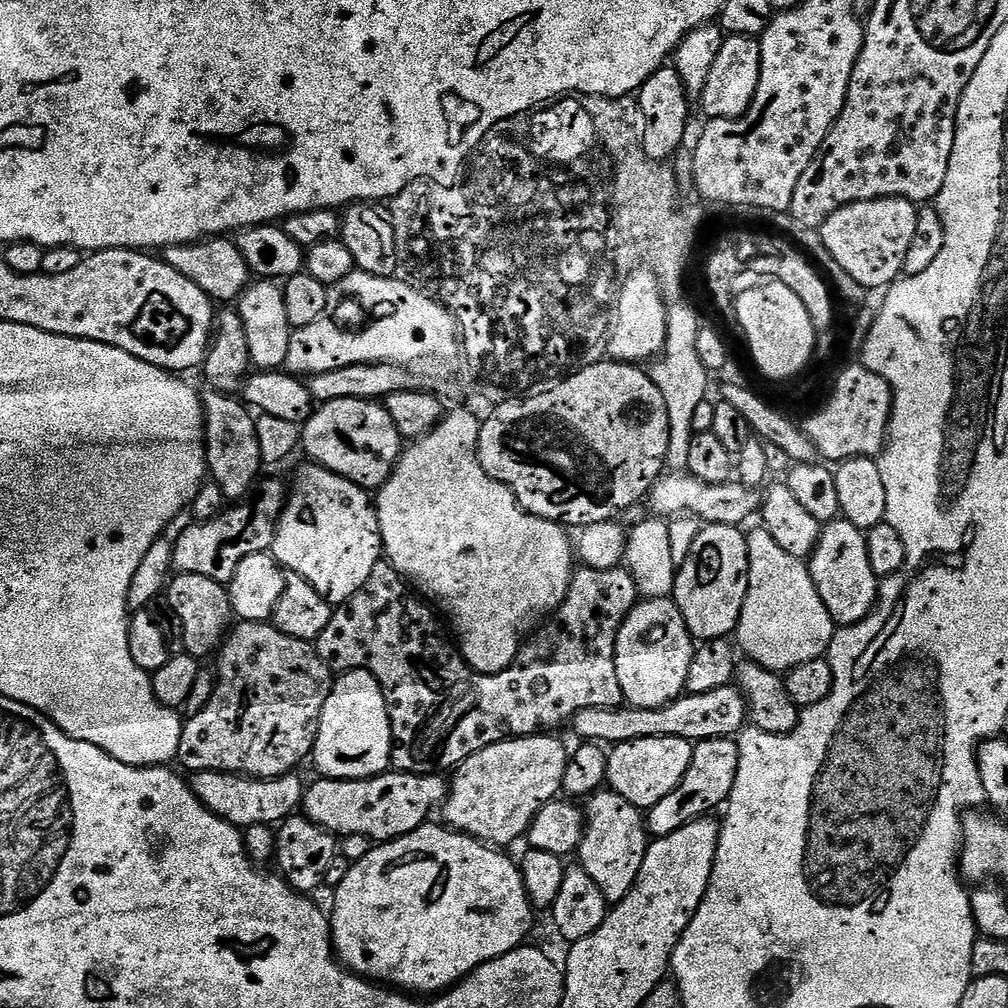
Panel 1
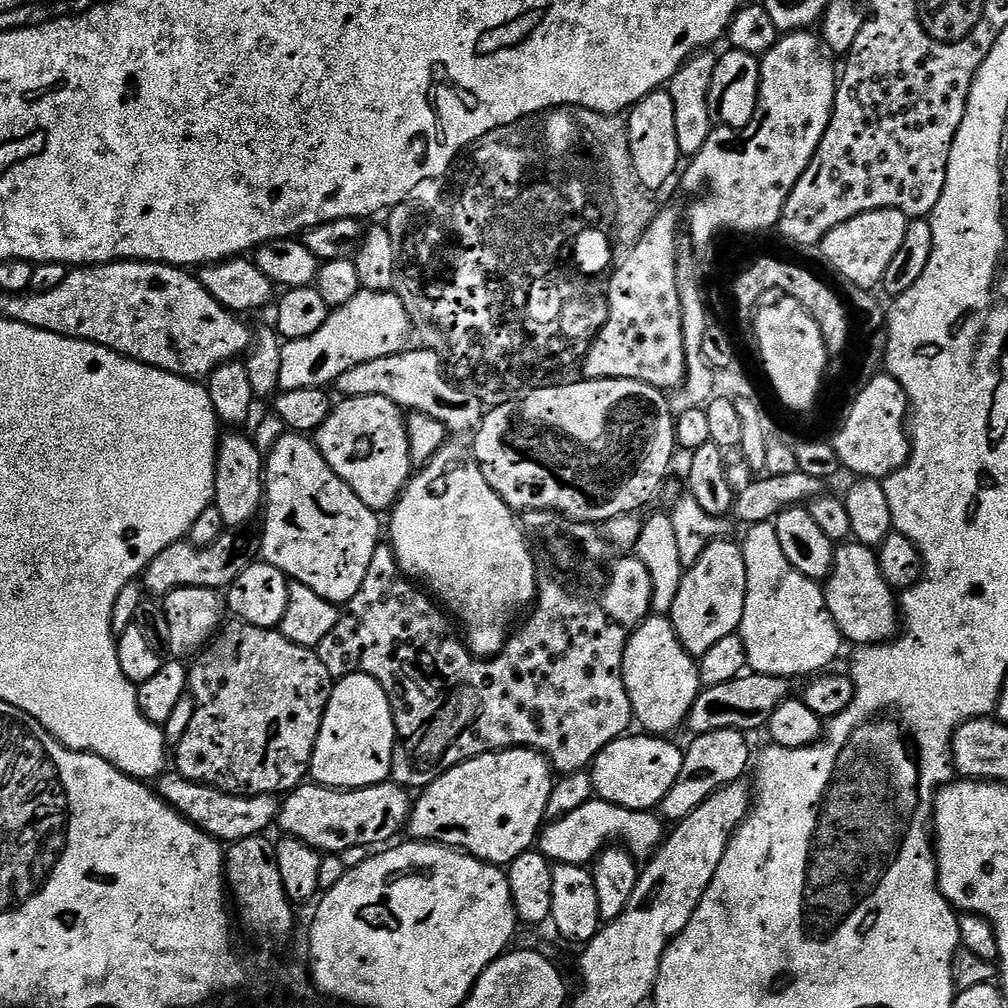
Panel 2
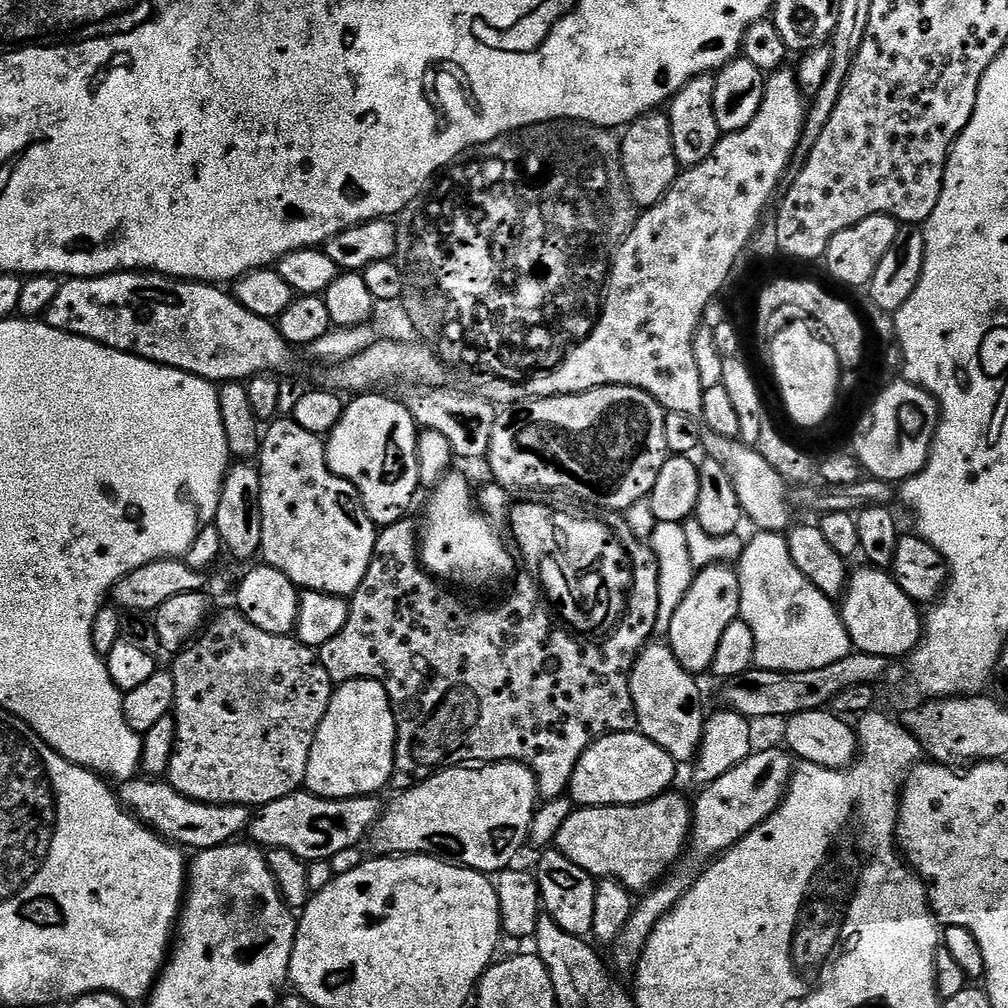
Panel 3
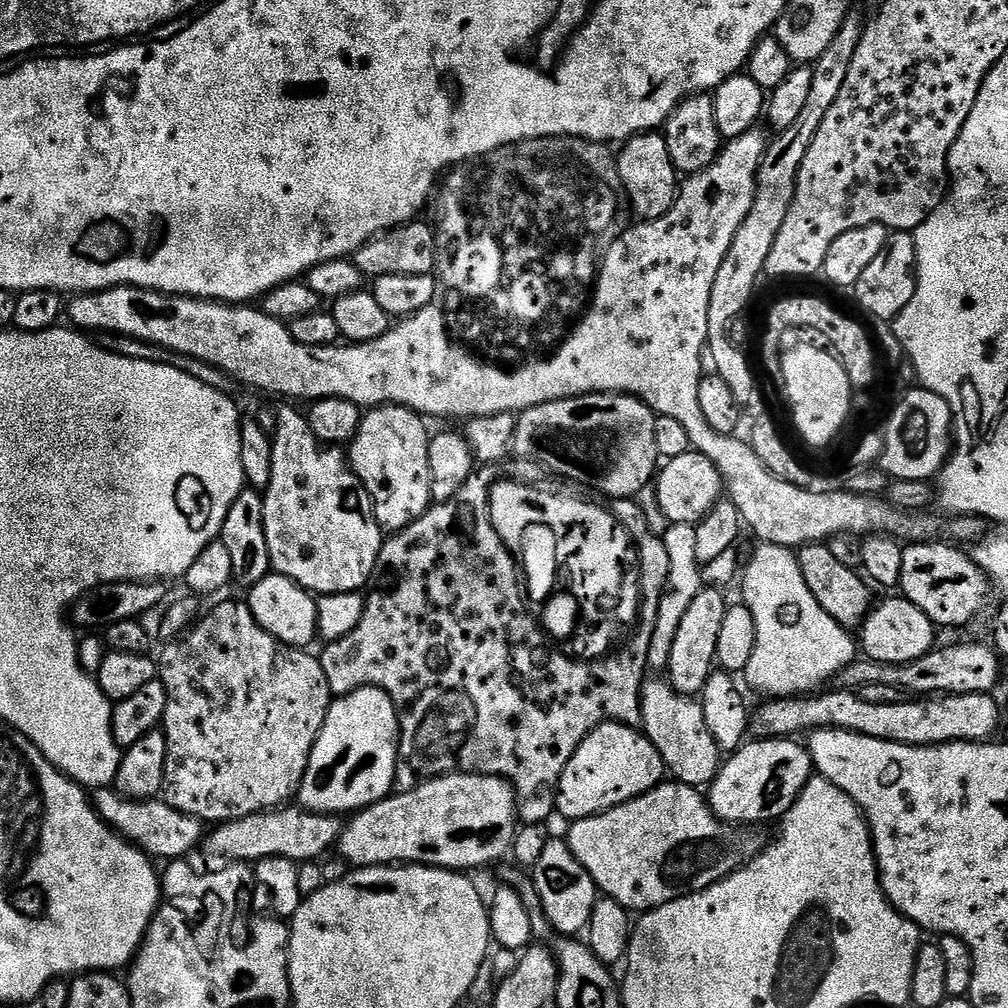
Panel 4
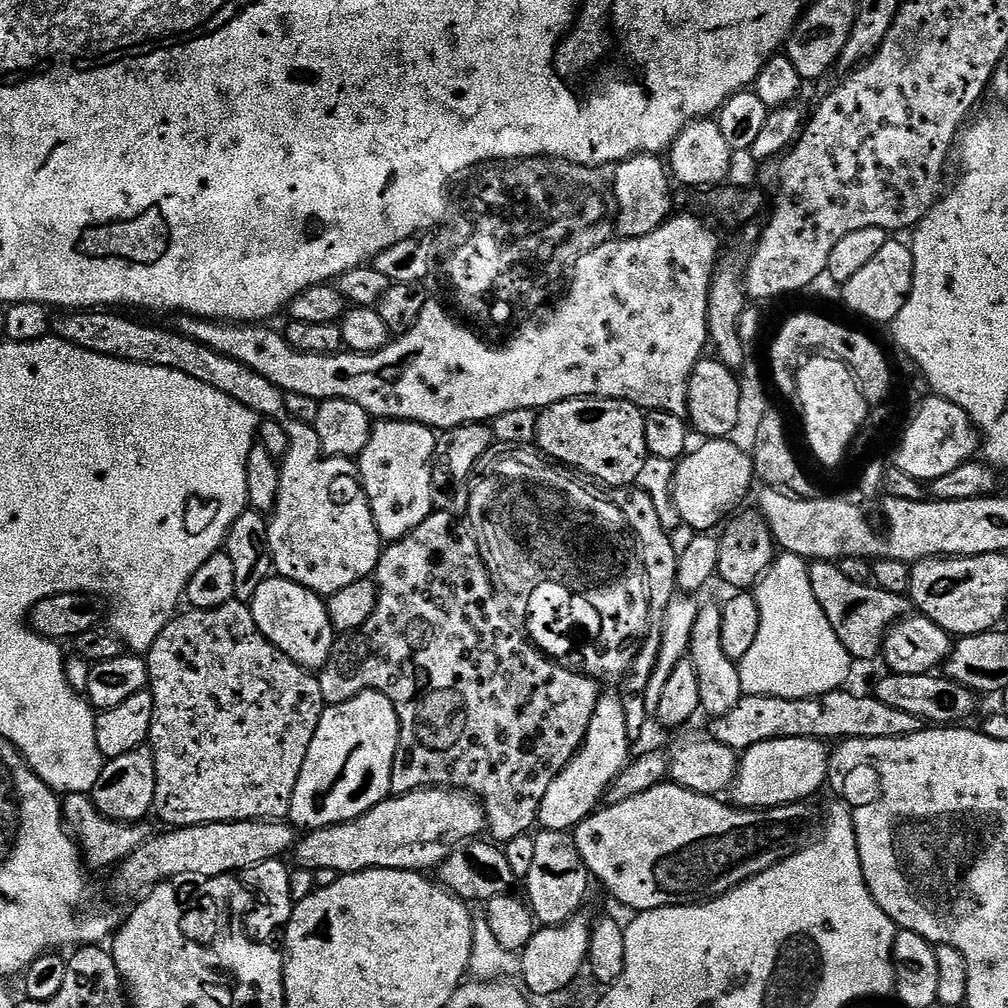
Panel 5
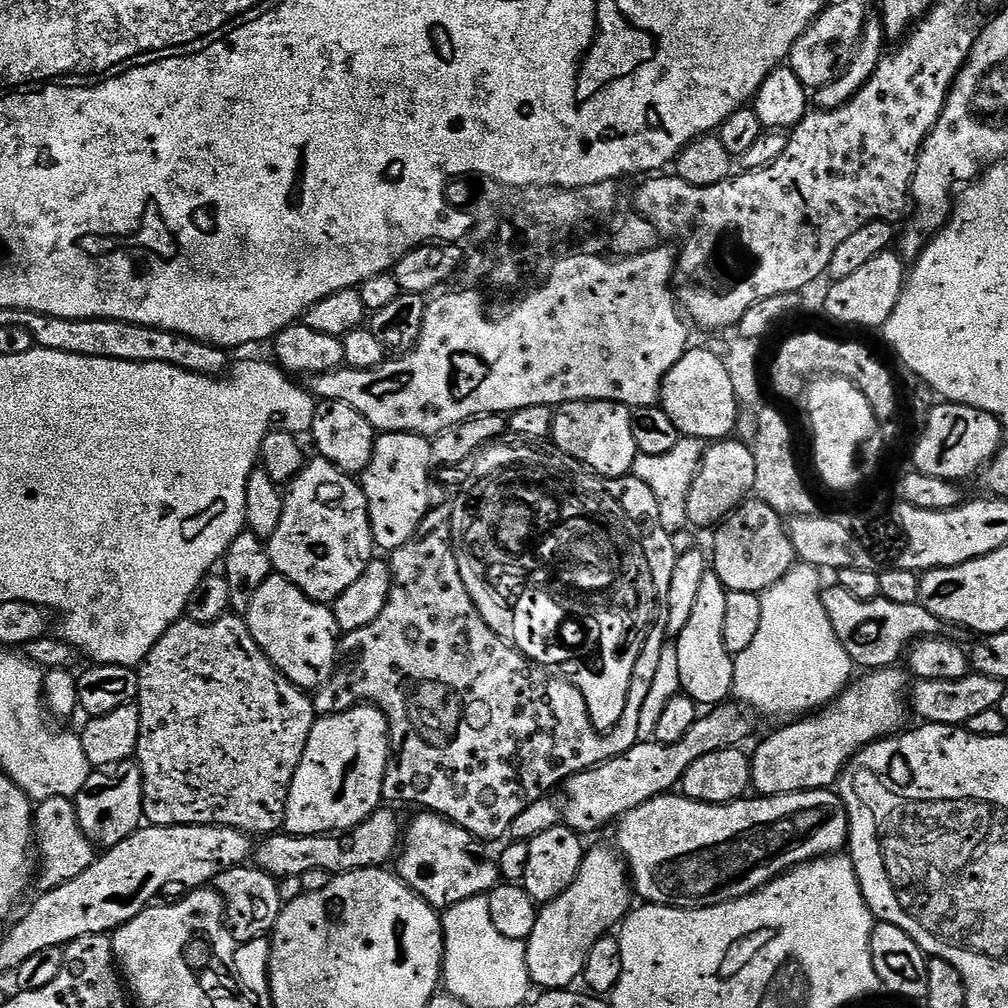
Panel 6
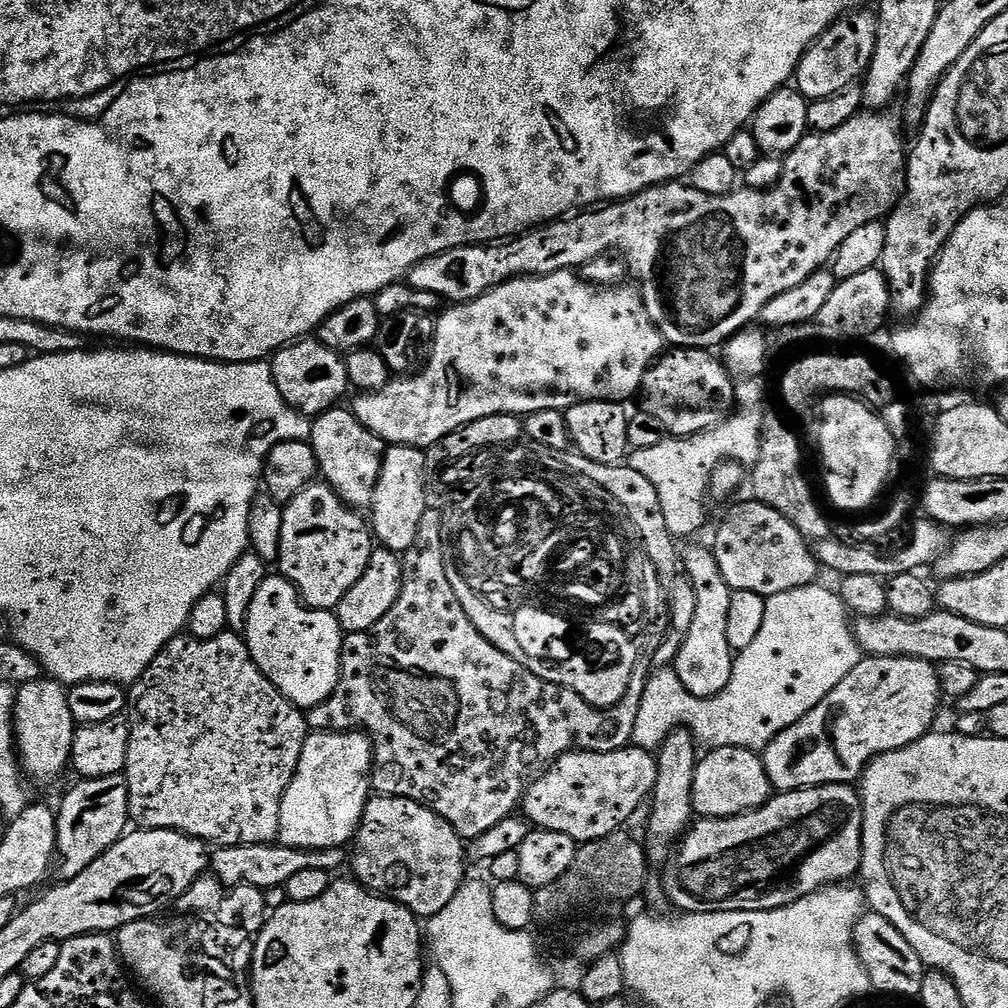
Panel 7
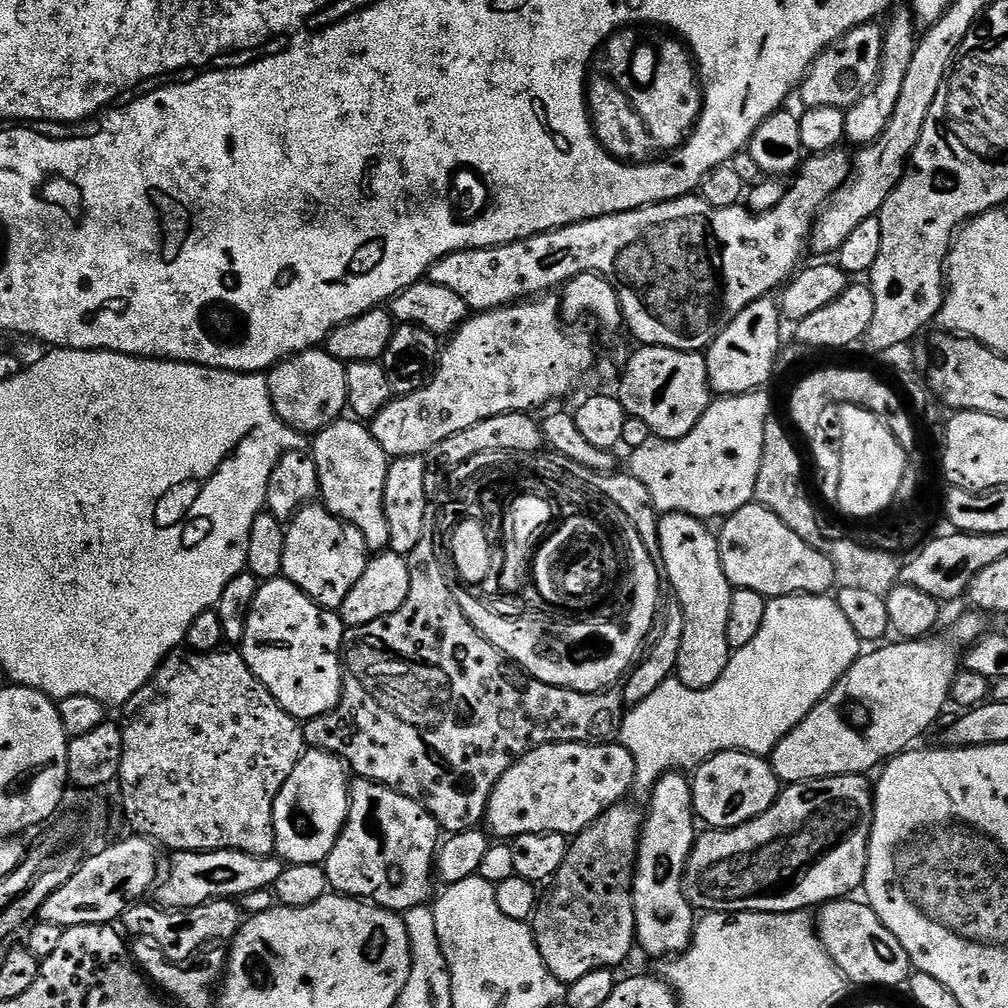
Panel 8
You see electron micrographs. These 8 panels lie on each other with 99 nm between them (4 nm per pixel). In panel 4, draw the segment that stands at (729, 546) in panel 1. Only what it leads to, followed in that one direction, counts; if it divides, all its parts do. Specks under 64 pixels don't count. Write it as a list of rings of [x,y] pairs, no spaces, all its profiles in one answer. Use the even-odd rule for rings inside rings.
[[[705,587],[697,594],[690,608],[682,617],[674,635],[674,646],[670,646],[670,658],[666,669],[666,679],[675,692],[681,696],[695,697],[704,691],[706,682],[713,674],[716,647],[718,646],[718,629],[722,627],[722,618],[726,601],[723,591]]]

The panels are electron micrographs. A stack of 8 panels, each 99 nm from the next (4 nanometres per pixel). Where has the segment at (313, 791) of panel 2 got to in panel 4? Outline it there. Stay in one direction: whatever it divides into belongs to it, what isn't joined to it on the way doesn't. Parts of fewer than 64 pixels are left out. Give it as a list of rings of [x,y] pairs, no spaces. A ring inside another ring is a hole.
[[[281,806],[250,814],[237,820],[217,823],[207,833],[206,849],[212,856],[225,856],[228,862],[255,862],[262,858],[290,858],[297,862],[319,861],[327,848],[340,838],[342,820],[327,812],[305,812],[296,806]]]

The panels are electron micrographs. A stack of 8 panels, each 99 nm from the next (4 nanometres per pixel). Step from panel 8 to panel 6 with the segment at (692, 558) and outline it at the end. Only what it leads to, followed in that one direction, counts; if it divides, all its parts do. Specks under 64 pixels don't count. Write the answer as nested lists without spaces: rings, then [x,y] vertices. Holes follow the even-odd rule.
[[[710,570],[702,578],[698,598],[694,601],[694,610],[686,630],[675,637],[674,645],[678,654],[678,674],[683,695],[689,696],[700,706],[715,706],[725,703],[733,695],[736,682],[734,657],[726,650],[722,642],[722,625],[726,619],[726,598],[729,591],[723,582]]]

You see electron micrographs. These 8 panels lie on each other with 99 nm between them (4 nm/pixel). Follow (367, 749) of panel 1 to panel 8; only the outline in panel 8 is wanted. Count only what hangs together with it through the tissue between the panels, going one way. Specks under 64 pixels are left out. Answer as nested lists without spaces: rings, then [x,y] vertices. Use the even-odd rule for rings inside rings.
[[[323,750],[305,751],[274,802],[275,855],[288,864],[319,864],[328,859],[348,821],[350,772],[345,761]]]

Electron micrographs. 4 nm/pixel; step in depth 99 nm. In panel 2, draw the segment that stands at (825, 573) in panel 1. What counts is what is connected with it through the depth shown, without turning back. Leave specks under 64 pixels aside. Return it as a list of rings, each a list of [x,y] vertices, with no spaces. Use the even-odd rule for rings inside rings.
[[[844,542],[835,549],[835,554],[832,574],[823,585],[823,589],[828,613],[834,618],[841,637],[845,641],[853,640],[853,645],[856,646],[876,646],[881,642],[891,641],[898,632],[898,600],[882,574],[877,553],[864,544]]]

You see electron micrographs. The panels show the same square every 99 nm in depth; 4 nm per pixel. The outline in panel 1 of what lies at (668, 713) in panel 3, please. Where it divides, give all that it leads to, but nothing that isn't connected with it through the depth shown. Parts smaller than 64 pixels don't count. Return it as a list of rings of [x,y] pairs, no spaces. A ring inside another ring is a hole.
[[[641,599],[625,620],[616,639],[618,686],[634,708],[661,708],[685,695],[694,641],[675,600]]]

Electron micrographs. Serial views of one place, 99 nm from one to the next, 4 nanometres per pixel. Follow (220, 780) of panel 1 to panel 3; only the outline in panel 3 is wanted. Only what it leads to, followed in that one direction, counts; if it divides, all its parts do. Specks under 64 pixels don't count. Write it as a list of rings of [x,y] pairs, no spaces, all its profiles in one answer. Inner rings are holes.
[[[133,778],[119,785],[120,803],[136,819],[153,832],[175,844],[181,850],[210,850],[214,846],[231,844],[237,839],[240,831],[250,824],[250,809],[241,804],[207,804],[186,798],[164,778]]]

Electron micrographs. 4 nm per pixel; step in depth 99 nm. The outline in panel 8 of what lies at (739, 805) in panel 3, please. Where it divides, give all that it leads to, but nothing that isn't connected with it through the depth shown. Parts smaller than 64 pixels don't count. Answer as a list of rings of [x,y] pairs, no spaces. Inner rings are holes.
[[[976,610],[967,611],[953,622],[948,636],[901,639],[896,642],[900,644],[885,643],[873,647],[873,652],[861,654],[814,710],[773,750],[770,763],[781,785],[827,776],[863,776],[871,773],[871,768],[879,769],[892,757],[909,751],[949,707],[952,683],[962,664],[962,650],[985,635],[980,617],[983,615]]]

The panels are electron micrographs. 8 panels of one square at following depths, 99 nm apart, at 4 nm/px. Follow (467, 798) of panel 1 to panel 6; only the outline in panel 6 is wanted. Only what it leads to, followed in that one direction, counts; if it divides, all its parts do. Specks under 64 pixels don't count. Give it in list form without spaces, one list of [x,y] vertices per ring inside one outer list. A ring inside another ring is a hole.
[[[377,810],[368,819],[339,834],[322,836],[289,836],[268,834],[255,845],[254,864],[275,878],[306,874],[310,870],[326,870],[333,874],[353,872],[363,868],[378,868],[397,855],[402,840],[402,820],[392,812]]]

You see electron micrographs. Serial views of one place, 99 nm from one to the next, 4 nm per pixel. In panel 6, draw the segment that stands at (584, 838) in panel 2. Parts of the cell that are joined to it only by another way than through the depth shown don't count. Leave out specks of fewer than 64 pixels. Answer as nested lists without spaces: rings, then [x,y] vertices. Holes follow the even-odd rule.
[[[816,788],[812,792],[787,792],[785,796],[752,799],[736,800],[732,804],[703,804],[683,794],[665,794],[620,817],[614,844],[630,869],[635,895],[641,901],[665,904],[667,908],[709,908],[754,894],[799,864],[845,851],[848,811],[835,791]]]

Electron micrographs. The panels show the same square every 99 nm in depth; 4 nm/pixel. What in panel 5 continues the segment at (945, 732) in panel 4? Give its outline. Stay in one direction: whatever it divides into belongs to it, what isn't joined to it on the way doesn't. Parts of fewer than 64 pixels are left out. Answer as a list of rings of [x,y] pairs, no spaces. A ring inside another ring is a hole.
[[[849,690],[827,692],[810,698],[774,698],[773,696],[740,697],[738,706],[730,714],[719,717],[712,728],[711,735],[719,744],[733,748],[742,754],[758,742],[785,740],[786,738],[810,738],[825,742],[843,742],[846,740],[873,740],[874,738],[898,738],[915,732],[923,732],[925,721],[914,718],[914,714],[905,714],[902,710],[893,710],[878,702],[875,695],[855,696]]]

